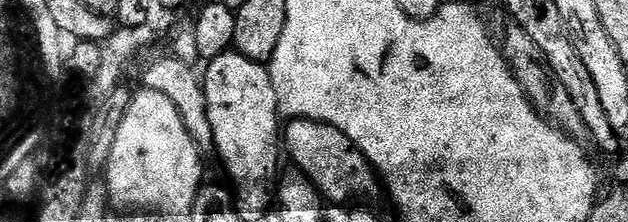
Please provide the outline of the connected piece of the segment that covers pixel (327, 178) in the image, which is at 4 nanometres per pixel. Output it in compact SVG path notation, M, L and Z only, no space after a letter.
M290 119L282 131L282 147L293 159L295 170L301 171L320 190L329 204L348 203L363 195L372 195L378 187L378 176L368 158L337 127L313 119Z

